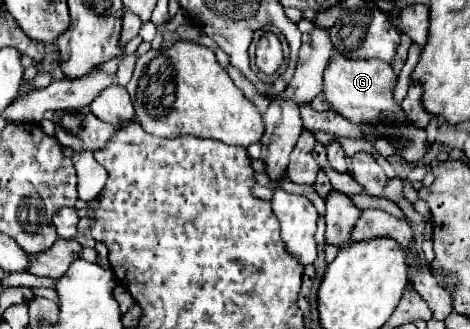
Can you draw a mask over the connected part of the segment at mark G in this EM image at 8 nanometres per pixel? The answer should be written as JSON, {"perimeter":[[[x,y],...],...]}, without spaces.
{"perimeter":[[[335,54],[329,60],[329,66],[325,68],[323,94],[327,102],[333,106],[333,110],[353,124],[361,124],[381,132],[381,138],[389,140],[405,162],[417,164],[431,150],[431,144],[425,140],[425,128],[413,126],[407,118],[401,120],[401,104],[393,98],[395,88],[397,88],[397,74],[385,62],[349,60]]]}

